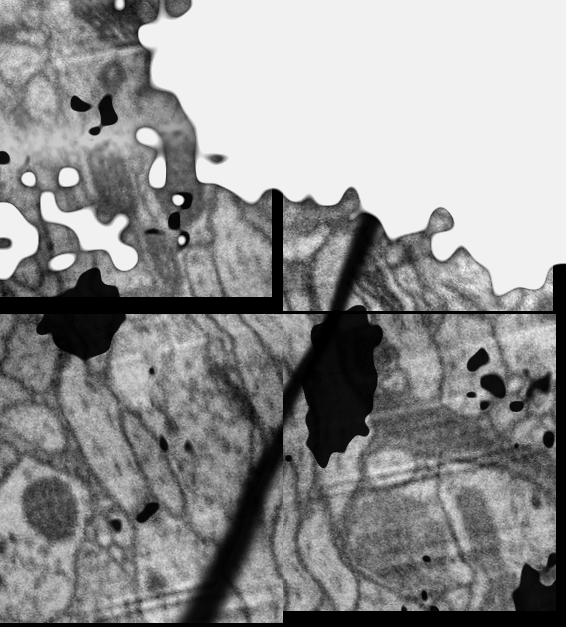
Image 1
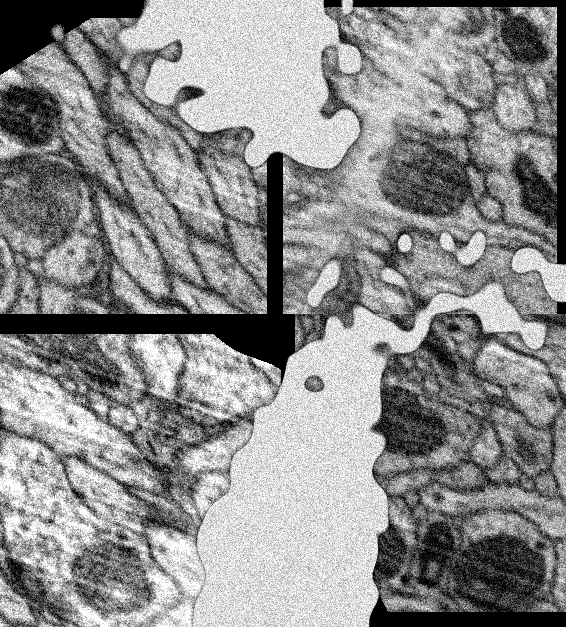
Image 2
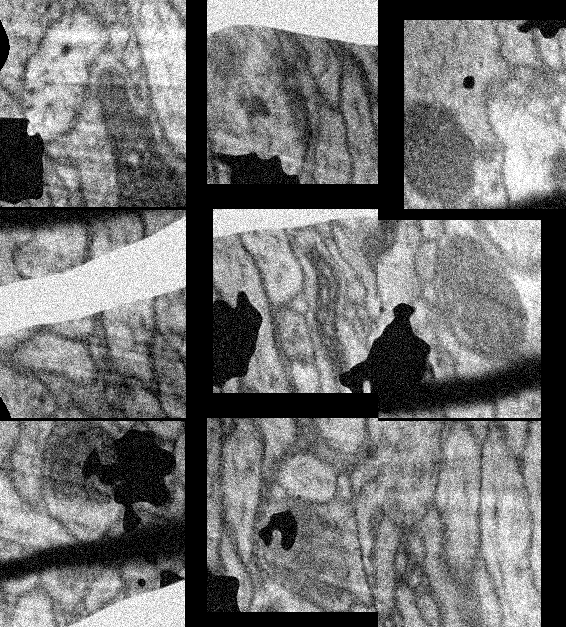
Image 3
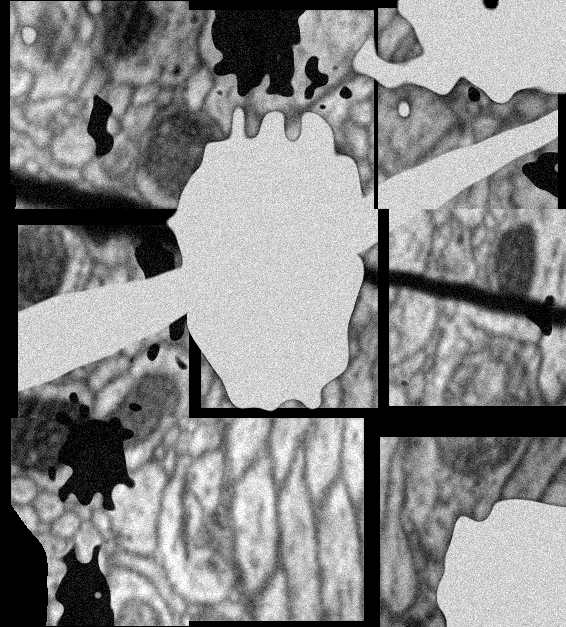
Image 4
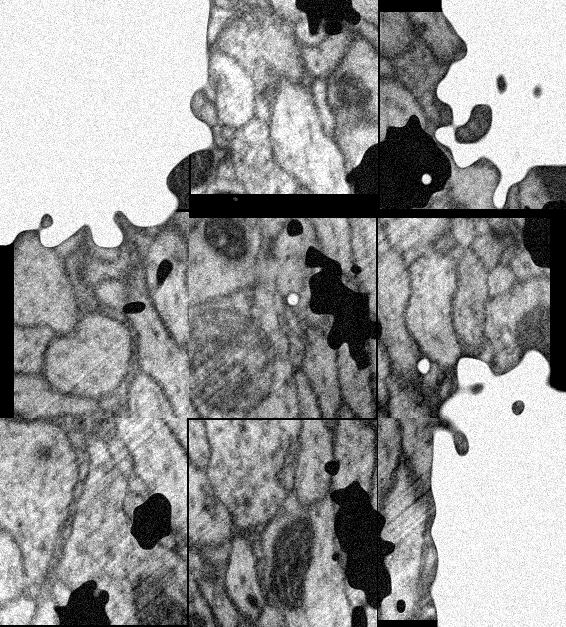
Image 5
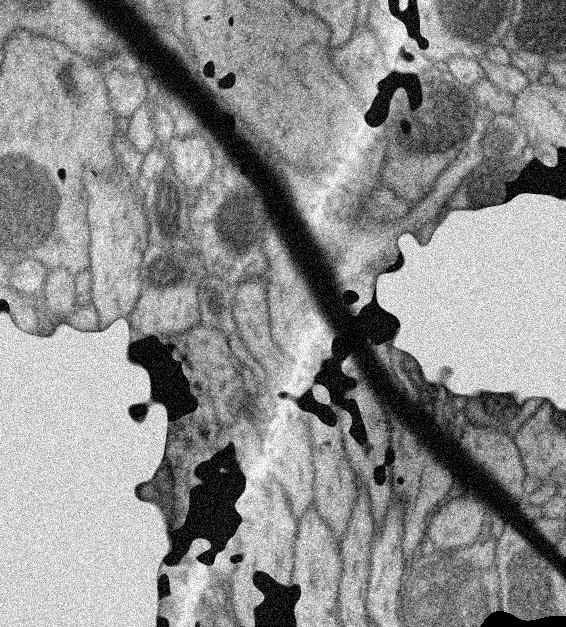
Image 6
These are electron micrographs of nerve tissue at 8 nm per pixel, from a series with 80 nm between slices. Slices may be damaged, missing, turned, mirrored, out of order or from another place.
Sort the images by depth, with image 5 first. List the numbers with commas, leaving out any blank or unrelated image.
5, 4, 2, 3, 6, 1

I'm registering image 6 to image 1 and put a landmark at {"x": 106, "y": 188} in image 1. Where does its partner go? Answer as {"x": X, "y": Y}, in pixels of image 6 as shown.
{"x": 160, "y": 227}

